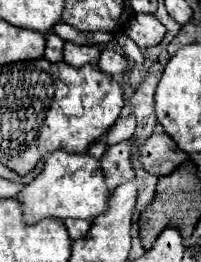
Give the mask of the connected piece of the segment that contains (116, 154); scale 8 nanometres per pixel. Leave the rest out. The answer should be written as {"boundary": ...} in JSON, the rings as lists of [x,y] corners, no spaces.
{"boundary":[[[136,139],[120,141],[102,155],[100,163],[104,167],[104,173],[108,177],[108,187],[114,191],[120,183],[126,183],[128,179],[134,179],[134,167],[132,167],[132,145],[136,145]]]}

